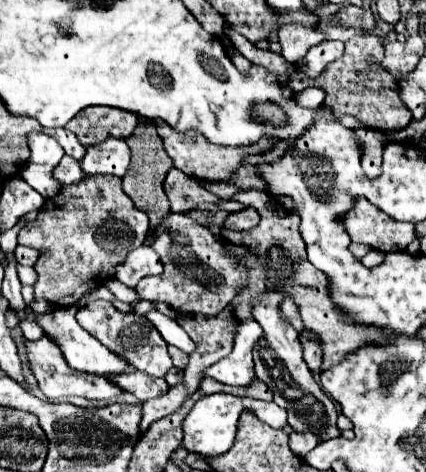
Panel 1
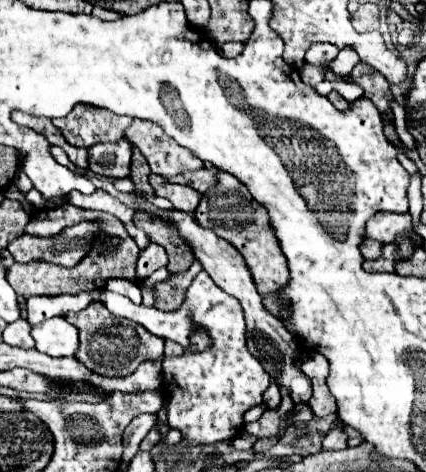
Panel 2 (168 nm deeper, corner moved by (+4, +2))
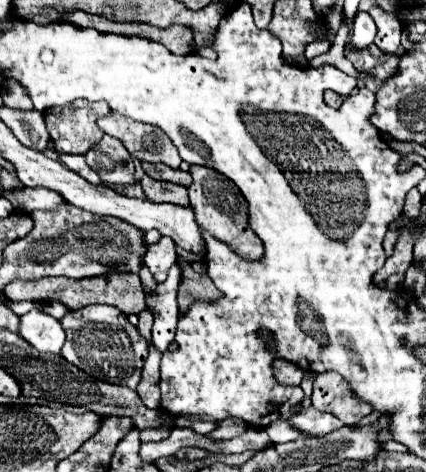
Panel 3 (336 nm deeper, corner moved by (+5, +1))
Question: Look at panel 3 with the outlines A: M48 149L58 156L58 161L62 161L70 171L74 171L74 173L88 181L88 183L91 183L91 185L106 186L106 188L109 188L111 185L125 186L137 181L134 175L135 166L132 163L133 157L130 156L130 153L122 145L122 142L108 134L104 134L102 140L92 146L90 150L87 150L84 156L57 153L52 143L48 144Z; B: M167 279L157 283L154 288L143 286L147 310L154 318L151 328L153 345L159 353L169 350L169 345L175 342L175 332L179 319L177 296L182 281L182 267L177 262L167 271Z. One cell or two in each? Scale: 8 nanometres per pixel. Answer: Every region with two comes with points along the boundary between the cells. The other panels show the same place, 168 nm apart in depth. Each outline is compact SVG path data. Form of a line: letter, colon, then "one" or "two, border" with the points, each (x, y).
A: two, border (84, 156), (85, 162), (109, 186)
B: one

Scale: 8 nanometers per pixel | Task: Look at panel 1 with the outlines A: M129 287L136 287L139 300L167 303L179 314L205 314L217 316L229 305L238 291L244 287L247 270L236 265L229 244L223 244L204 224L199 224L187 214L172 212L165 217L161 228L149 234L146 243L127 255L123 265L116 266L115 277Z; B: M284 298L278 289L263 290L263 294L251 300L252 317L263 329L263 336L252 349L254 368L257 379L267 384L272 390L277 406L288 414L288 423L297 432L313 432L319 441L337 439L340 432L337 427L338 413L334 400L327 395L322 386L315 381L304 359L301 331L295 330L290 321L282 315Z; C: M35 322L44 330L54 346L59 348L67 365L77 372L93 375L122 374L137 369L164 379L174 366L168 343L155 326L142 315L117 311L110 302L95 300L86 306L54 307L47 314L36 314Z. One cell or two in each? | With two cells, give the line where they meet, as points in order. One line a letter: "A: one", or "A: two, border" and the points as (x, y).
A: two, border (146, 243), (159, 257), (163, 270), (159, 274), (146, 275), (136, 287)
B: one
C: two, border (78, 307), (75, 312), (76, 321), (132, 368)

